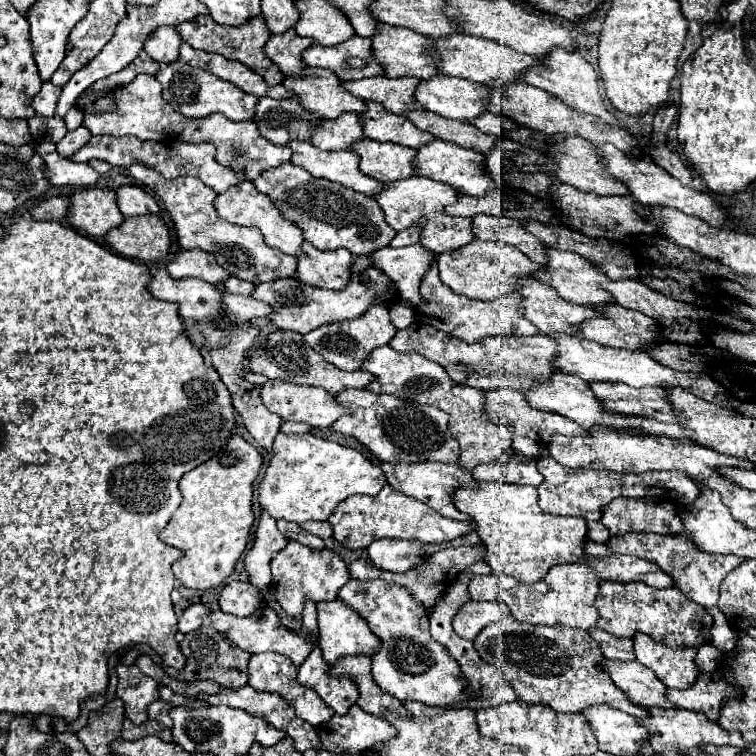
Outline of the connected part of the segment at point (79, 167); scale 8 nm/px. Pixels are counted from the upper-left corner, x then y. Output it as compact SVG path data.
M43 142L35 148L45 160L45 176L53 186L77 186L89 188L97 184L99 174L89 164L75 164L55 150L53 142Z

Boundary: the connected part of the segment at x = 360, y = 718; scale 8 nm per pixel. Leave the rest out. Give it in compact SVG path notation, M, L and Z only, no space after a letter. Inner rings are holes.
M357 704L355 708L351 708L351 712L347 712L345 716L333 716L329 722L321 724L319 726L319 738L323 740L323 748L329 750L329 752L335 752L335 754L355 754L355 752L363 752L379 742L387 742L391 738L395 738L397 730L385 720L385 718L377 718L377 716L371 716L367 712L363 712Z

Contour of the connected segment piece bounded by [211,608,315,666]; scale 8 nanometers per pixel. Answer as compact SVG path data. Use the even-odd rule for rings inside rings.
M263 608L263 612L255 612L255 614L245 616L245 618L237 618L237 616L231 616L231 614L225 614L225 612L211 612L211 624L213 624L213 628L217 628L217 632L223 632L239 648L243 648L251 654L277 652L277 654L283 654L283 656L291 658L295 666L301 666L303 660L315 648L315 640L311 642L311 638L307 634L281 626L281 618L271 608Z

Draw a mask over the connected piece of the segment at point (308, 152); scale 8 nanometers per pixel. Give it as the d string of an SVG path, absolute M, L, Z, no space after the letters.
M295 142L289 144L289 148L293 150L291 162L305 168L315 178L339 182L367 196L379 194L385 186L359 170L359 156L355 152L325 152L315 148L311 142Z

